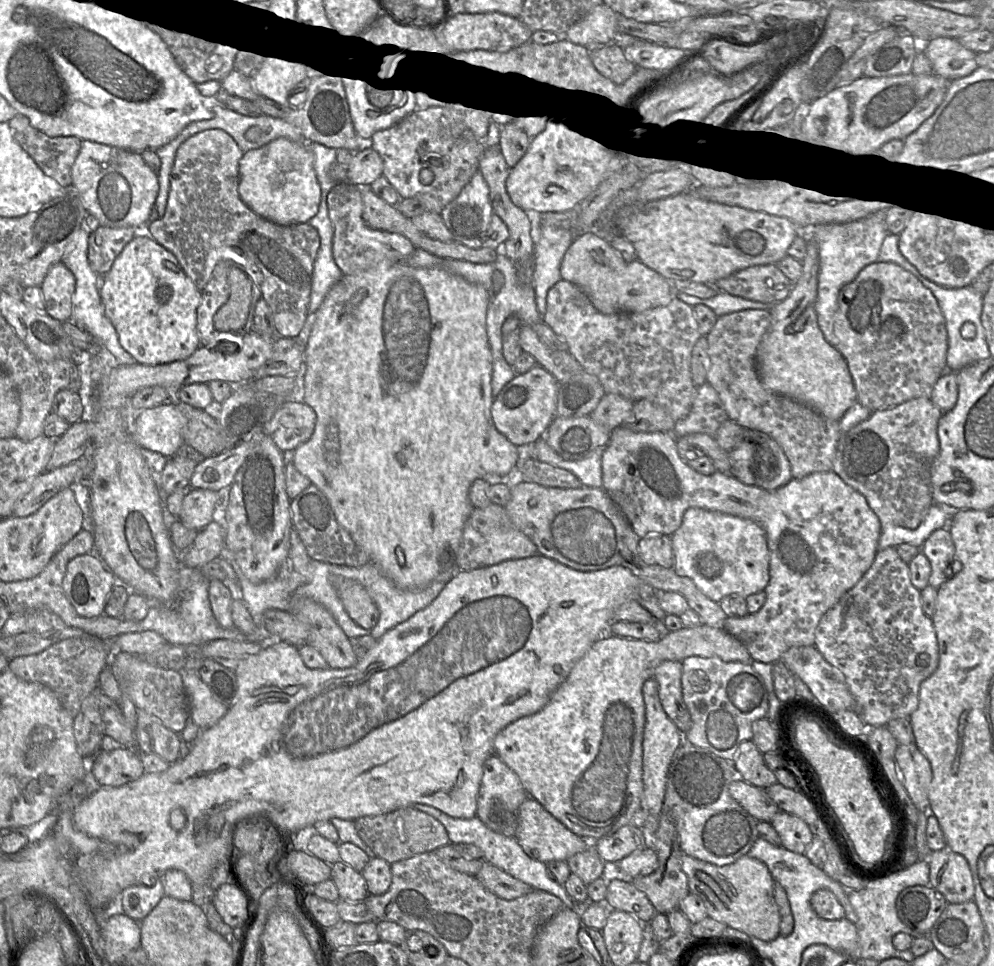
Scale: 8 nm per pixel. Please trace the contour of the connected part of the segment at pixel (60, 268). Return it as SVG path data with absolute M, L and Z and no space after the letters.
M59 262L53 265L41 287L45 311L53 319L65 323L71 319L76 280L73 273Z

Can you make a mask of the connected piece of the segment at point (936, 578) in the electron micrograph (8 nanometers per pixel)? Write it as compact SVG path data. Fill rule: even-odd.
M940 528L930 534L921 547L931 565L929 584L938 589L950 576L951 565L955 563L955 546L948 528Z

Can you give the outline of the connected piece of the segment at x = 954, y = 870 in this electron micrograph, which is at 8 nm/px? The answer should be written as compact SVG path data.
M948 847L931 852L930 887L939 891L948 904L973 901L975 886L967 860Z

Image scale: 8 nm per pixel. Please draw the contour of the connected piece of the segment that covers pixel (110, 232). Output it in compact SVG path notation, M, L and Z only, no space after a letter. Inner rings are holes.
M100 226L89 234L88 263L98 276L105 276L124 247L137 235L132 227L111 228Z

